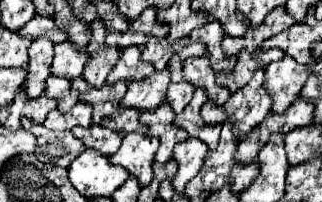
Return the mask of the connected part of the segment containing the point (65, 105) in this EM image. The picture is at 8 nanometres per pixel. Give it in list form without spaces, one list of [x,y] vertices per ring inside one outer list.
[[[51,75],[47,79],[47,87],[45,87],[45,95],[53,97],[59,103],[59,109],[65,113],[69,111],[75,103],[77,103],[77,93],[73,93],[71,89],[71,81],[65,77],[57,77]]]

